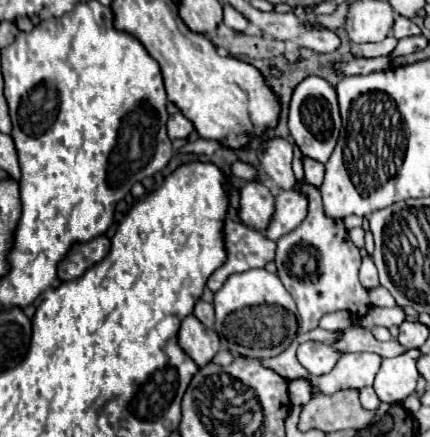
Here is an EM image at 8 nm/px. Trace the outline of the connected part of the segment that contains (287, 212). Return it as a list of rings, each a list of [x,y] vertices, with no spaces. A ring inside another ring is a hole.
[[[279,190],[275,196],[275,214],[265,230],[267,238],[279,240],[283,234],[291,232],[303,222],[307,214],[307,198],[295,190]]]

